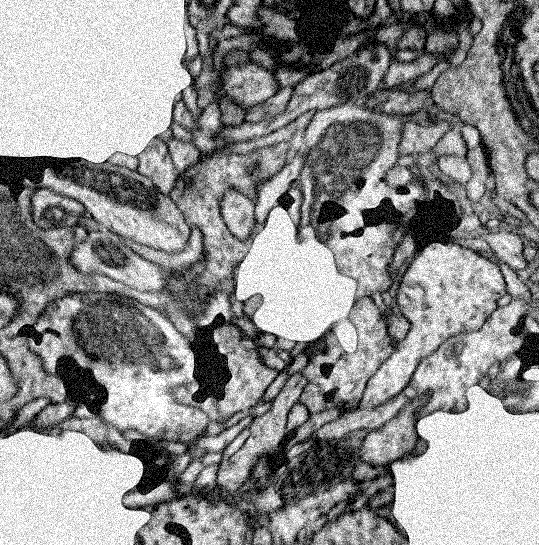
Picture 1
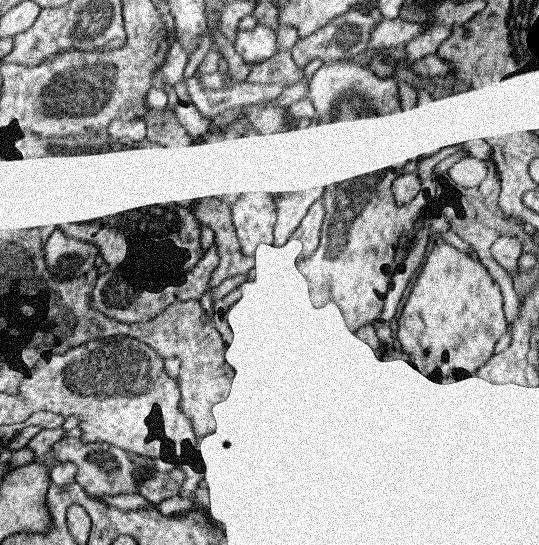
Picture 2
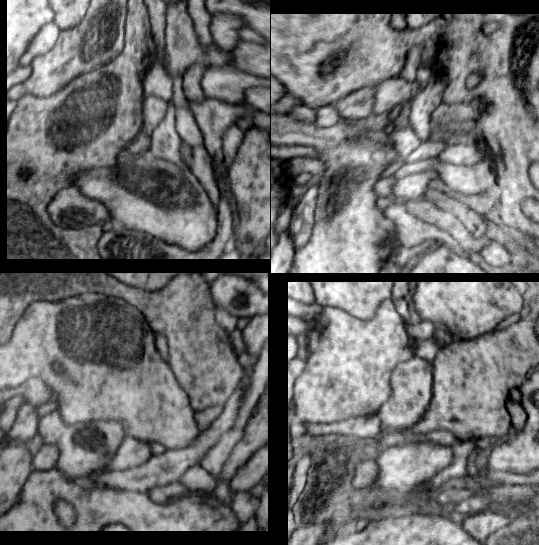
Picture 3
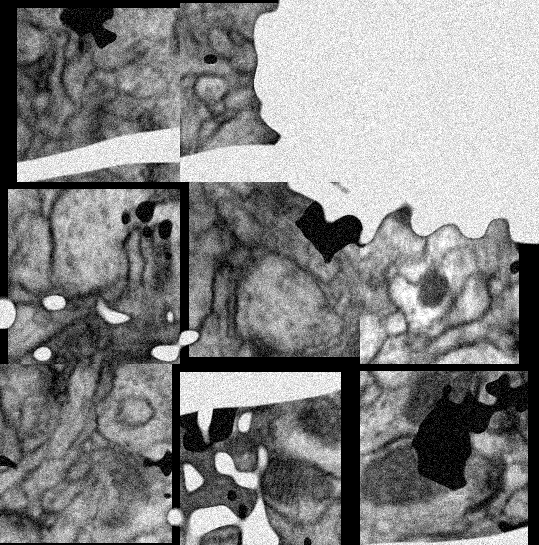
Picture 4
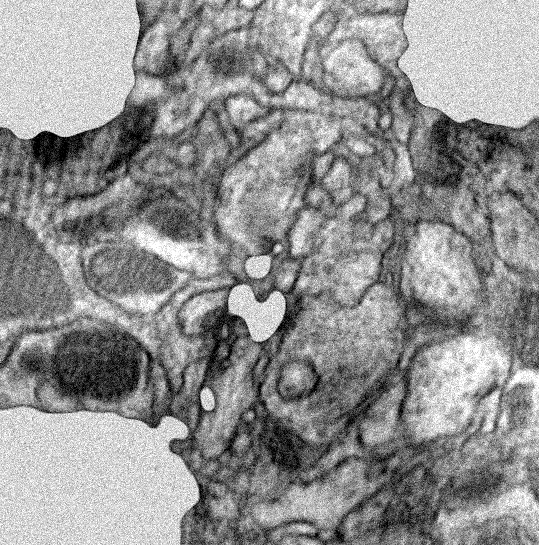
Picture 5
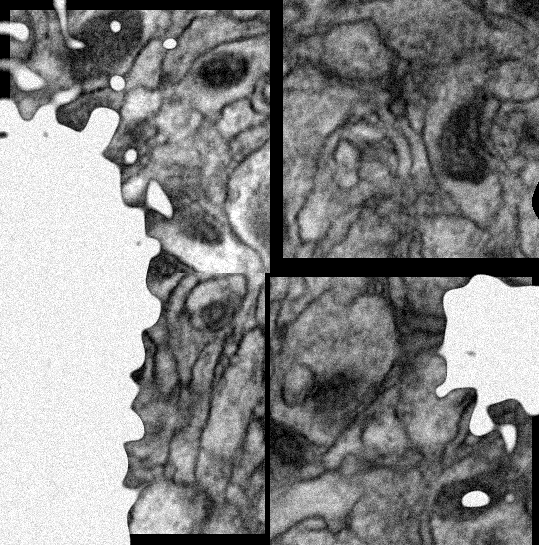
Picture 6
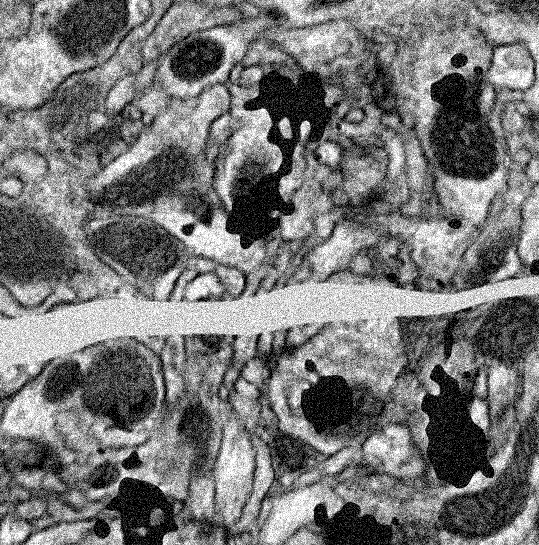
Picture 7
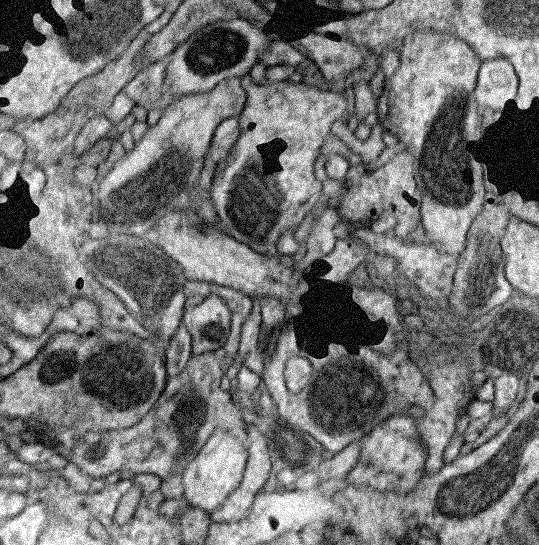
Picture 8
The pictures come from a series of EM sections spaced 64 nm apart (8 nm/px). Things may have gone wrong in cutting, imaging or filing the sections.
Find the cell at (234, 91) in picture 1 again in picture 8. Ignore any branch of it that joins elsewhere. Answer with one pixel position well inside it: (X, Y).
(279, 74)

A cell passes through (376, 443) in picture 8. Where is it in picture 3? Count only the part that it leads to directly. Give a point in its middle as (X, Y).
(412, 382)

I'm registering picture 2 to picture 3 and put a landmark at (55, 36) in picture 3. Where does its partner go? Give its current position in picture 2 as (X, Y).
(36, 13)

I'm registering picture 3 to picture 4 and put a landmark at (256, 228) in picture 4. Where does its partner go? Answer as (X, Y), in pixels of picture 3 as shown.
(420, 226)

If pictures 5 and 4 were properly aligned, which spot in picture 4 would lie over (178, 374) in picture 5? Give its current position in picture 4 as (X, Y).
(15, 406)

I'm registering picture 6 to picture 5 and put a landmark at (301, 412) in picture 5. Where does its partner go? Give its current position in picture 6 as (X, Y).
(307, 415)

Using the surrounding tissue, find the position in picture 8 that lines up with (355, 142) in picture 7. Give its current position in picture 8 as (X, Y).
(361, 159)

